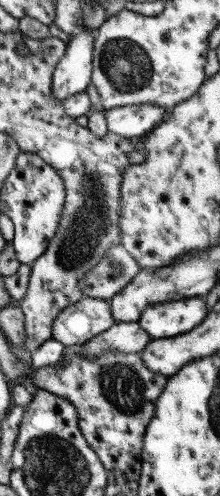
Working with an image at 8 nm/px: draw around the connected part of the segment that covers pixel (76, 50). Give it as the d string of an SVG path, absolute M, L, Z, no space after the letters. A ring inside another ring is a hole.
M80 29L70 34L70 39L65 44L64 55L58 60L51 76L52 97L62 102L64 97L85 91L91 85L92 46L94 36L90 35L90 31Z

